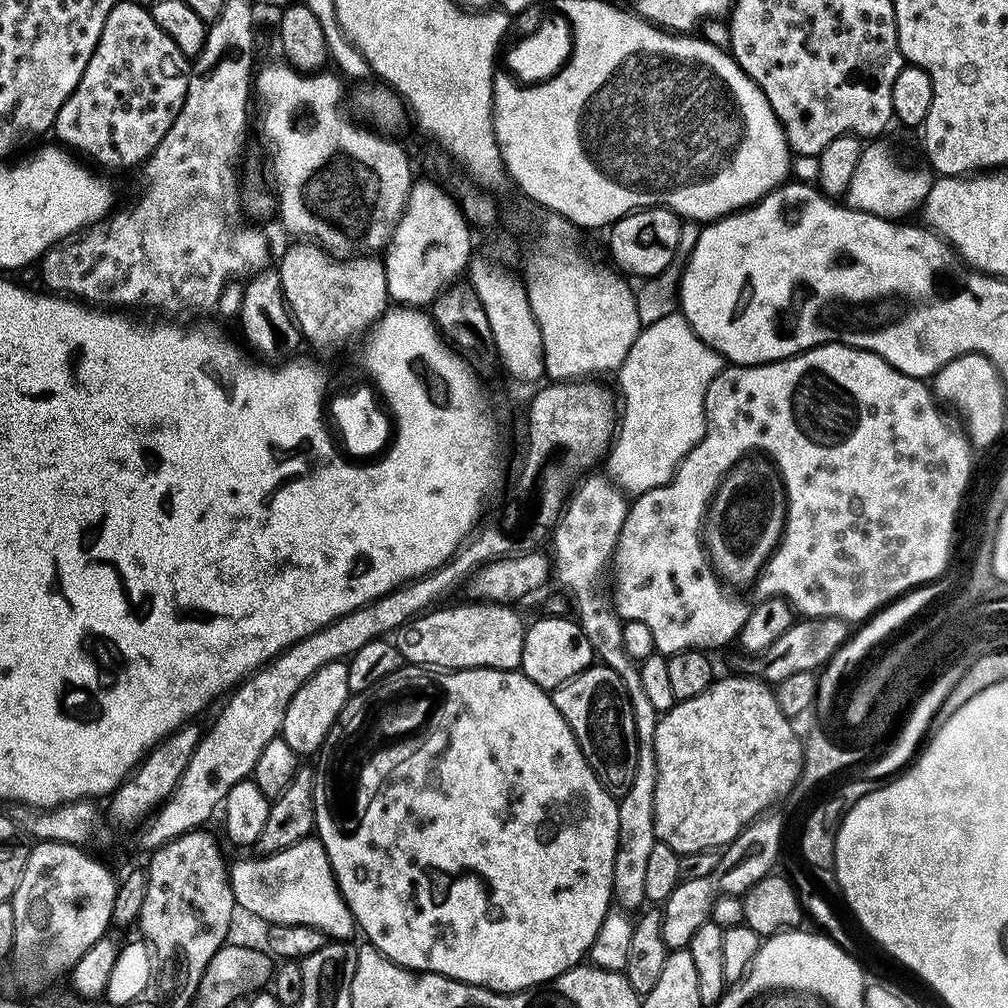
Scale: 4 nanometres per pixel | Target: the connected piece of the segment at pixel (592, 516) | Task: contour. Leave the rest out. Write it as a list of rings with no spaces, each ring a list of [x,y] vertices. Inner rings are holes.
[[[588,474],[583,477],[580,489],[567,501],[562,515],[550,536],[550,559],[554,569],[555,583],[560,583],[560,588],[565,592],[563,595],[576,606],[575,619],[580,625],[580,629],[586,634],[590,642],[595,659],[603,667],[614,670],[618,678],[626,686],[628,696],[632,700],[632,709],[634,710],[634,726],[636,727],[636,737],[638,738],[638,770],[634,774],[634,786],[630,786],[630,794],[619,797],[618,803],[618,854],[614,858],[614,890],[612,891],[615,903],[621,909],[633,910],[632,908],[643,909],[646,904],[646,873],[650,853],[654,851],[657,844],[656,823],[654,822],[654,794],[658,788],[658,760],[656,758],[656,731],[660,725],[661,713],[654,710],[646,690],[642,687],[642,678],[637,661],[626,654],[626,642],[622,642],[625,621],[621,620],[616,613],[613,599],[610,597],[604,586],[604,582],[609,581],[604,571],[613,567],[616,558],[616,547],[620,541],[622,530],[626,526],[626,518],[630,507],[630,500],[625,493],[621,492],[607,475],[596,476],[597,474]]]

